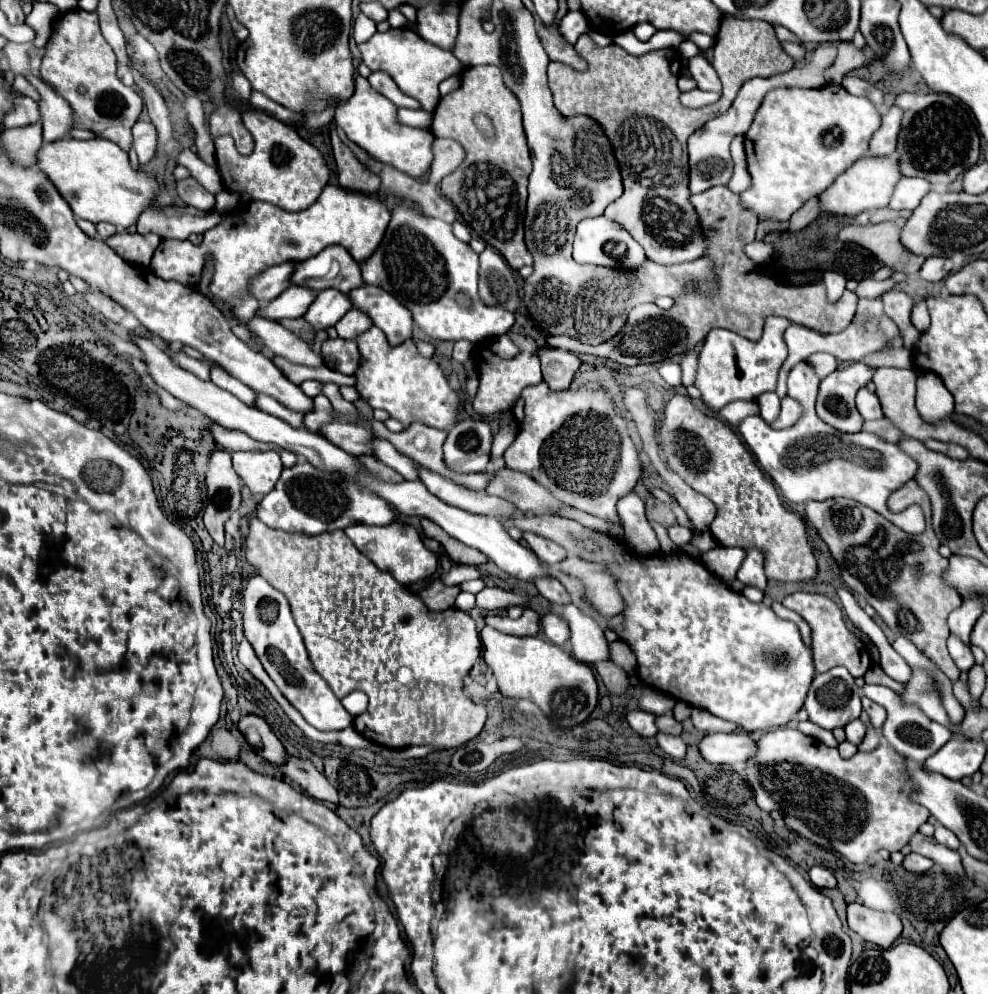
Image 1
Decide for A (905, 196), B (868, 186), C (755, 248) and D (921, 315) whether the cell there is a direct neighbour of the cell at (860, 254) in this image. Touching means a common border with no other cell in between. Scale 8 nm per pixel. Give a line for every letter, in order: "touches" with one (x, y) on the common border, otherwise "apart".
A: apart
B: touches (832, 215)
C: touches (772, 248)
D: apart

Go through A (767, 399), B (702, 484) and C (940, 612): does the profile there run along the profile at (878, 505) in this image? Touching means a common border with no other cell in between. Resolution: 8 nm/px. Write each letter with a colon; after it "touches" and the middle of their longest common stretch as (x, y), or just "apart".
A: touches (763, 420)
B: touches (759, 465)
C: touches (878, 512)

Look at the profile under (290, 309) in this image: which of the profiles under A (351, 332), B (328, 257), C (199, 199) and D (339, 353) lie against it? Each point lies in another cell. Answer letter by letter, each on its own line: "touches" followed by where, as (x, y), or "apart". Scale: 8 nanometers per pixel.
A: apart
B: touches (303, 286)
C: apart
D: apart

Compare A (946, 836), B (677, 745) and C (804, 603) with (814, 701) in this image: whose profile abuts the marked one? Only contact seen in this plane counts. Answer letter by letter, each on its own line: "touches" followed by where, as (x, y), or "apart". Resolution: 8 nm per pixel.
A: apart
B: apart
C: touches (838, 665)

